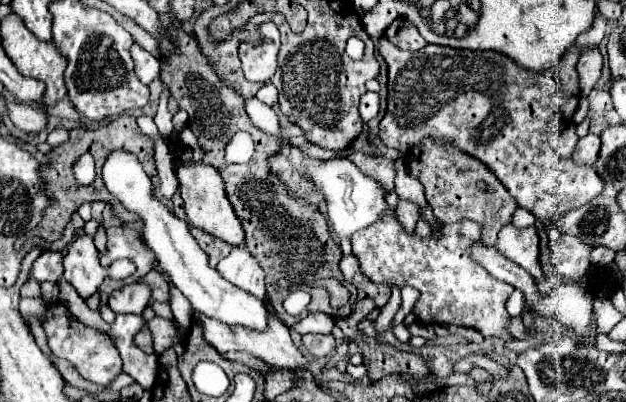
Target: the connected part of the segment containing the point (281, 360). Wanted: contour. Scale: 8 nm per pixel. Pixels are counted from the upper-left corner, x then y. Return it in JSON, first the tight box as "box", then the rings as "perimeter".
{"box":[194,312,308,370],"perimeter":[[[194,312],[194,318],[198,318],[204,326],[204,338],[222,354],[226,352],[246,352],[250,356],[256,356],[256,358],[262,358],[264,362],[268,362],[270,366],[278,368],[278,370],[306,370],[308,368],[308,358],[300,352],[300,348],[292,342],[292,336],[290,336],[290,330],[288,326],[284,326],[282,322],[278,322],[276,316],[272,316],[272,322],[268,324],[268,330],[266,332],[252,332],[252,330],[244,330],[242,326],[228,326],[228,324],[222,324],[222,322],[216,322],[212,318],[204,318],[202,314],[196,314]]]}

